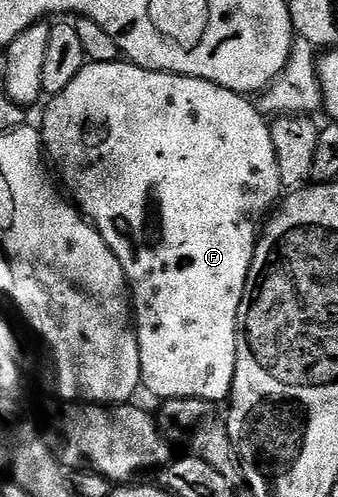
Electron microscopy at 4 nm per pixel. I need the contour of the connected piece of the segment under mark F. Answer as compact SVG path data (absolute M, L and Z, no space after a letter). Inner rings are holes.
M123 60L110 63L94 61L85 64L84 69L78 71L78 75L74 75L70 87L66 87L66 91L55 94L49 101L52 102L44 113L44 125L42 124L42 149L50 158L51 164L52 161L56 164L61 177L59 180L62 185L64 180L63 188L70 194L71 200L95 225L102 239L106 239L110 251L118 255L124 274L128 276L136 338L140 348L140 379L143 388L145 390L148 388L154 396L160 397L159 399L197 397L203 401L220 403L223 397L225 400L231 394L234 383L238 307L242 303L242 295L248 282L248 272L254 259L258 226L265 220L269 210L277 204L282 193L278 159L274 155L272 130L265 114L253 102L252 106L248 102L251 100L243 93L235 93L206 79L184 77L180 73L159 73L153 69L144 69L140 65L125 63Z

